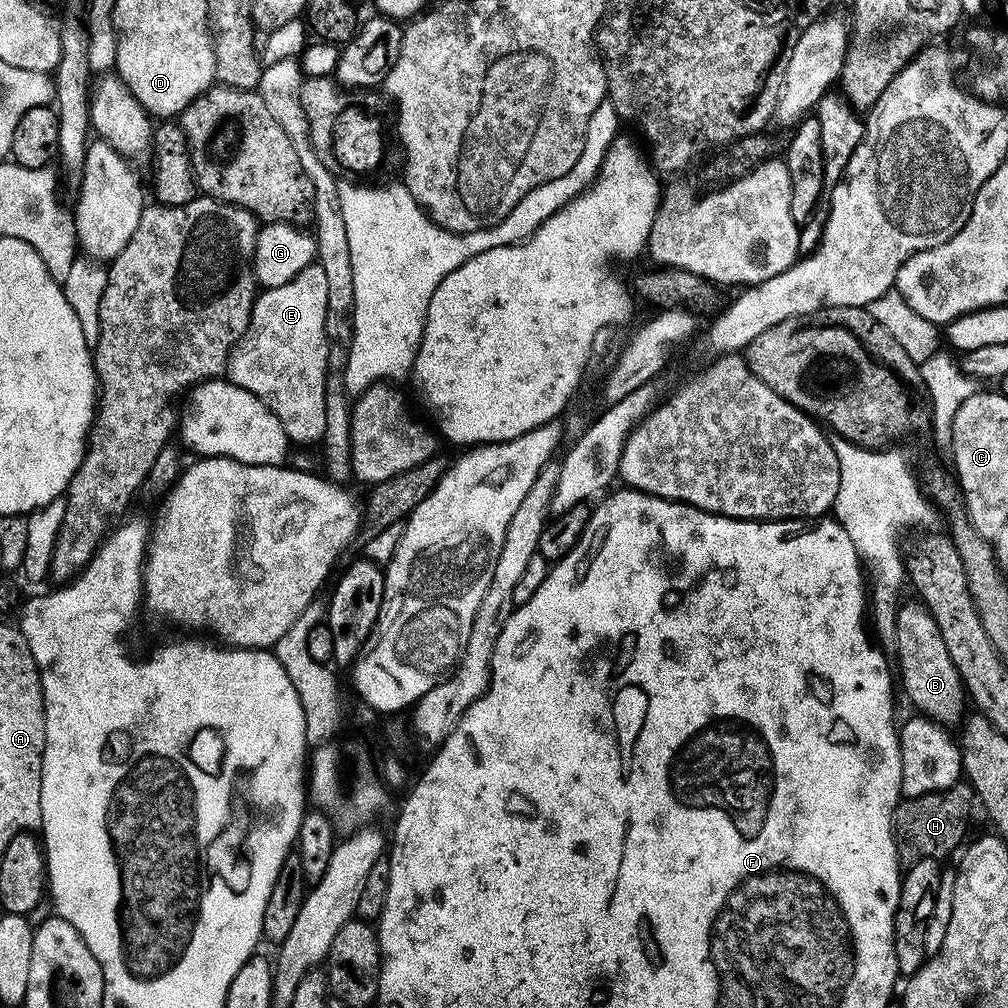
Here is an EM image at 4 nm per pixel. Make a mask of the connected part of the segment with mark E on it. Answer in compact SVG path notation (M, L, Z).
M320 263L306 266L286 286L263 289L257 295L248 328L232 348L228 359L227 379L250 390L282 422L289 441L312 444L323 441L326 430L326 380L328 340L326 332L326 275Z

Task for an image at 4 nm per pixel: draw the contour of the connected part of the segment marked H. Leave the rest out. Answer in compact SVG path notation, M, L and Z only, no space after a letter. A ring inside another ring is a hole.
M967 782L955 784L946 790L901 799L896 805L894 817L894 832L898 837L899 847L909 848L920 856L950 855L956 847L959 849L965 843L968 819L972 816L972 800L974 804L972 785Z

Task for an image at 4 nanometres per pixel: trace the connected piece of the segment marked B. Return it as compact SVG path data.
M906 602L901 603L899 608L896 609L896 618L897 618L897 628L898 628L898 648L895 654L894 660L895 663L900 663L900 676L898 672L898 680L904 683L904 692L908 695L908 700L913 704L915 711L917 713L923 714L928 717L929 720L933 720L935 724L943 724L945 726L953 726L952 724L959 725L961 721L965 719L966 711L964 712L964 704L966 705L966 693L965 687L960 679L959 672L954 666L954 662L951 661L950 653L946 650L945 639L942 638L942 630L938 628L938 622L935 621L935 618L928 612L928 607L925 606L923 602L915 602L916 604L906 604Z

